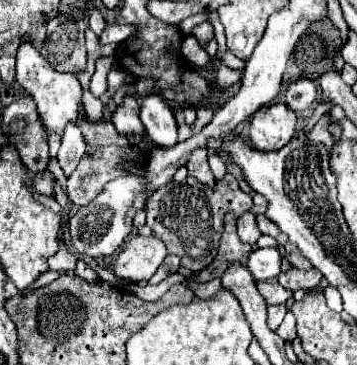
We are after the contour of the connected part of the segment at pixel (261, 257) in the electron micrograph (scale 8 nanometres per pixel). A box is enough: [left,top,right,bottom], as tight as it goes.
[247,247,282,281]

